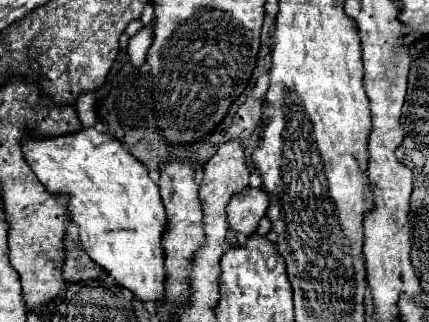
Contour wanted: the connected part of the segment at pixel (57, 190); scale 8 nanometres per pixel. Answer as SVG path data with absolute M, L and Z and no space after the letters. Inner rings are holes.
M83 128L75 134L65 134L57 138L27 138L23 144L23 154L35 176L51 194L69 196L71 220L79 226L79 238L83 250L89 258L101 266L115 284L131 290L143 304L165 302L165 254L161 238L167 230L167 216L163 202L159 198L159 186L149 178L147 168L133 158L121 142L97 132L95 128Z

